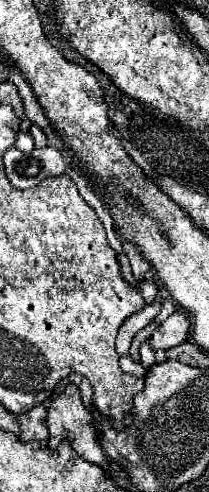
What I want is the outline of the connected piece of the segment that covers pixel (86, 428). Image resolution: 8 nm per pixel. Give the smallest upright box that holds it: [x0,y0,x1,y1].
[45,383,109,471]

